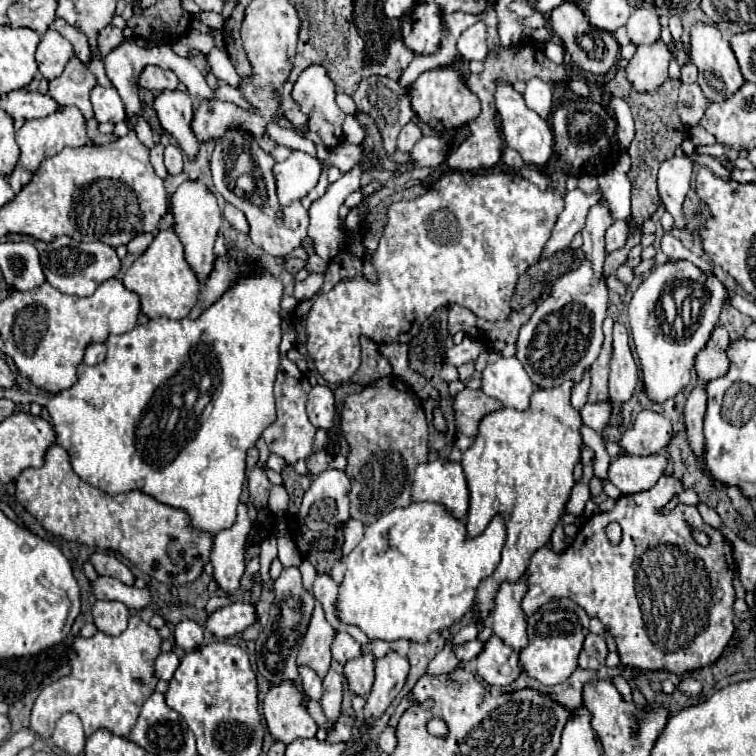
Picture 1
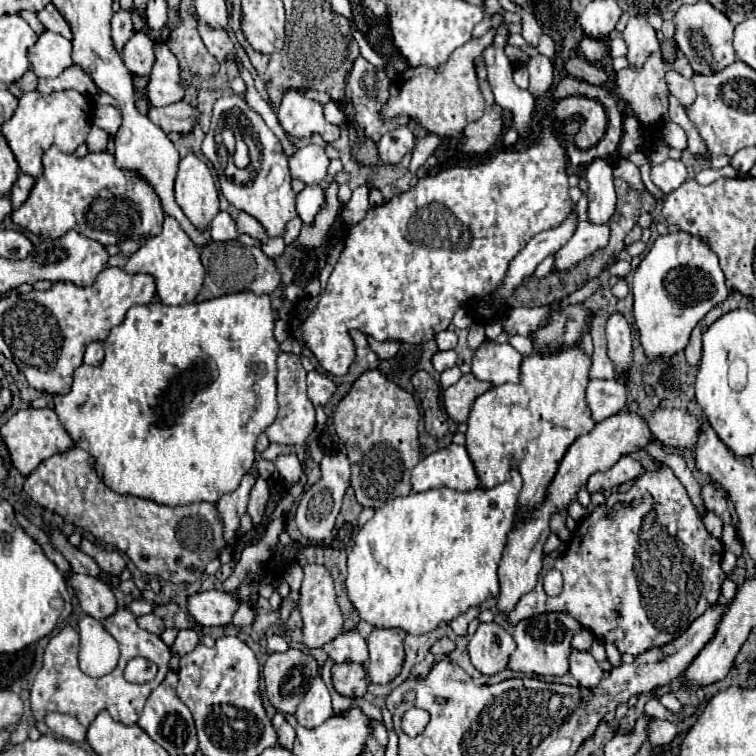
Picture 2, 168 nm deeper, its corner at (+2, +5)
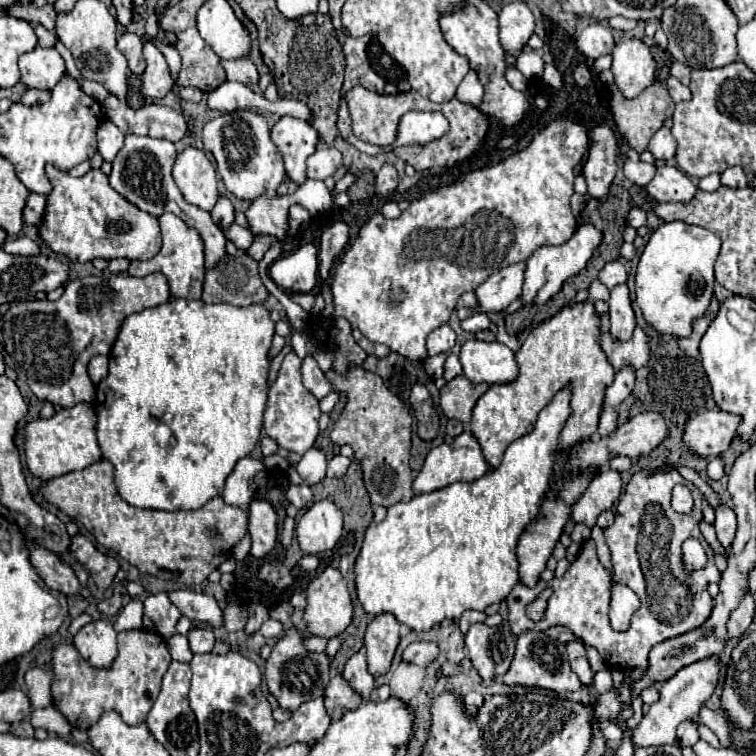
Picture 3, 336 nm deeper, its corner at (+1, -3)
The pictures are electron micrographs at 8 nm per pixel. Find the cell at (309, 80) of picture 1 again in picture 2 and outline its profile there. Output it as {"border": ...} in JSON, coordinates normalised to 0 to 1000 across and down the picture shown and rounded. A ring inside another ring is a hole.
{"border":[[[382,118],[366,147],[369,165],[380,179],[393,184],[406,184],[414,176],[422,176],[430,187],[440,189],[448,181],[448,168],[438,165],[427,155],[422,134],[403,131],[393,118]]]}

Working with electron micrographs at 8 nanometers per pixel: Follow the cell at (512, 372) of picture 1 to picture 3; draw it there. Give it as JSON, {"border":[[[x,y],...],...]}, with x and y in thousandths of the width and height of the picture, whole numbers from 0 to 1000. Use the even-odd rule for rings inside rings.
{"border":[[[616,451],[608,464],[608,480],[614,485],[614,499],[619,499],[624,507],[669,509],[685,499],[680,464],[659,451]]]}

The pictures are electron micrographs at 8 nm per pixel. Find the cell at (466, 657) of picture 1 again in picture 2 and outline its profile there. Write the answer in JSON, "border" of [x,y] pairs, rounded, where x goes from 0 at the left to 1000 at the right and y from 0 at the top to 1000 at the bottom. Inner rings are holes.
{"border":[[[583,843],[581,848],[575,848],[573,851],[573,856],[567,858],[573,866],[578,866],[578,869],[586,869],[586,866],[591,866],[594,861],[599,861],[602,858],[602,853],[599,853],[599,848],[594,845],[594,843]]]}

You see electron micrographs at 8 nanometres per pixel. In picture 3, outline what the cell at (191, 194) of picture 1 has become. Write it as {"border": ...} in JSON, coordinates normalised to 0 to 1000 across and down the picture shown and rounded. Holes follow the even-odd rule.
{"border":[[[249,194],[235,202],[230,216],[230,239],[251,271],[267,279],[280,279],[291,255],[286,226],[270,200]]]}

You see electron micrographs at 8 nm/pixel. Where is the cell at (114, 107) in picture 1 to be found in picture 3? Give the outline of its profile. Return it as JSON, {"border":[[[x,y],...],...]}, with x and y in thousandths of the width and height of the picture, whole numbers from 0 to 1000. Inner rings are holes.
{"border":[[[135,160],[135,165],[130,168],[130,202],[138,208],[138,213],[148,213],[161,192],[164,176],[148,160]]]}

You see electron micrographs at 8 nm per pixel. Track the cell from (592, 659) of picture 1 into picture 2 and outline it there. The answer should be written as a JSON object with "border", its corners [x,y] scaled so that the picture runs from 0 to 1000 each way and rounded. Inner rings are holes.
{"border":[[[766,832],[755,845],[755,853],[761,858],[774,858],[776,861],[782,856],[782,851],[784,851],[784,840],[776,832]]]}

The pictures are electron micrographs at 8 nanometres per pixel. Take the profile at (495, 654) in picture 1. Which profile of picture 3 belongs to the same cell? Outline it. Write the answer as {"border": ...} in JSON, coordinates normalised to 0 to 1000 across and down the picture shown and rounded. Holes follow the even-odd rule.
{"border":[[[630,824],[616,837],[619,869],[638,898],[656,898],[667,893],[680,869],[683,845],[672,827],[643,829]]]}

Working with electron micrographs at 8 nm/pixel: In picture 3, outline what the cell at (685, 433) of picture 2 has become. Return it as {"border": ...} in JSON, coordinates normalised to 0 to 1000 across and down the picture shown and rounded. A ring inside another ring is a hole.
{"border":[[[944,541],[931,544],[907,554],[902,583],[929,604],[947,604],[960,597],[974,575],[974,565],[979,560],[976,549]]]}

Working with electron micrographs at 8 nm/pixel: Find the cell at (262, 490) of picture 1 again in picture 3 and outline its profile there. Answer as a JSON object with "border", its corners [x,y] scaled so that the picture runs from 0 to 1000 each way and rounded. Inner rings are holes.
{"border":[[[336,660],[328,673],[328,705],[333,710],[333,734],[349,737],[365,718],[365,679],[349,660]]]}

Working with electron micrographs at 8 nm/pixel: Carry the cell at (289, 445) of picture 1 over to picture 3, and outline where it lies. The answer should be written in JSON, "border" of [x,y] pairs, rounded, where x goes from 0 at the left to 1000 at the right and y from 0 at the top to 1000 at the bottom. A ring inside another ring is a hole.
{"border":[[[384,464],[376,472],[368,499],[354,517],[354,541],[349,546],[349,573],[357,581],[362,581],[373,594],[392,602],[405,599],[415,589],[421,578],[421,554],[423,554],[421,528],[399,509],[397,488],[399,488],[399,478],[389,464]]]}

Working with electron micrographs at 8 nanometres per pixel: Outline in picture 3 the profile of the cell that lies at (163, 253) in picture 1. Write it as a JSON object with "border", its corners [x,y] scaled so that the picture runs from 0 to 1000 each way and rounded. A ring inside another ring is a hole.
{"border":[[[217,282],[209,292],[212,292],[212,303],[214,303],[212,335],[196,345],[175,345],[169,353],[169,361],[175,366],[190,366],[193,361],[212,358],[222,369],[228,393],[249,396],[249,398],[265,396],[267,393],[267,374],[270,374],[270,327],[267,327],[265,311],[228,282]]]}

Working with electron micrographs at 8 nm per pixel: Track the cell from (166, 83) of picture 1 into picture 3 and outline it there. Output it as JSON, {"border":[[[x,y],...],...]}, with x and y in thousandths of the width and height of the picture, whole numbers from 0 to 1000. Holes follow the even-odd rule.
{"border":[[[161,44],[156,46],[156,65],[169,78],[169,89],[177,99],[188,99],[188,91],[193,91],[193,81],[188,75],[188,52],[177,44]]]}

